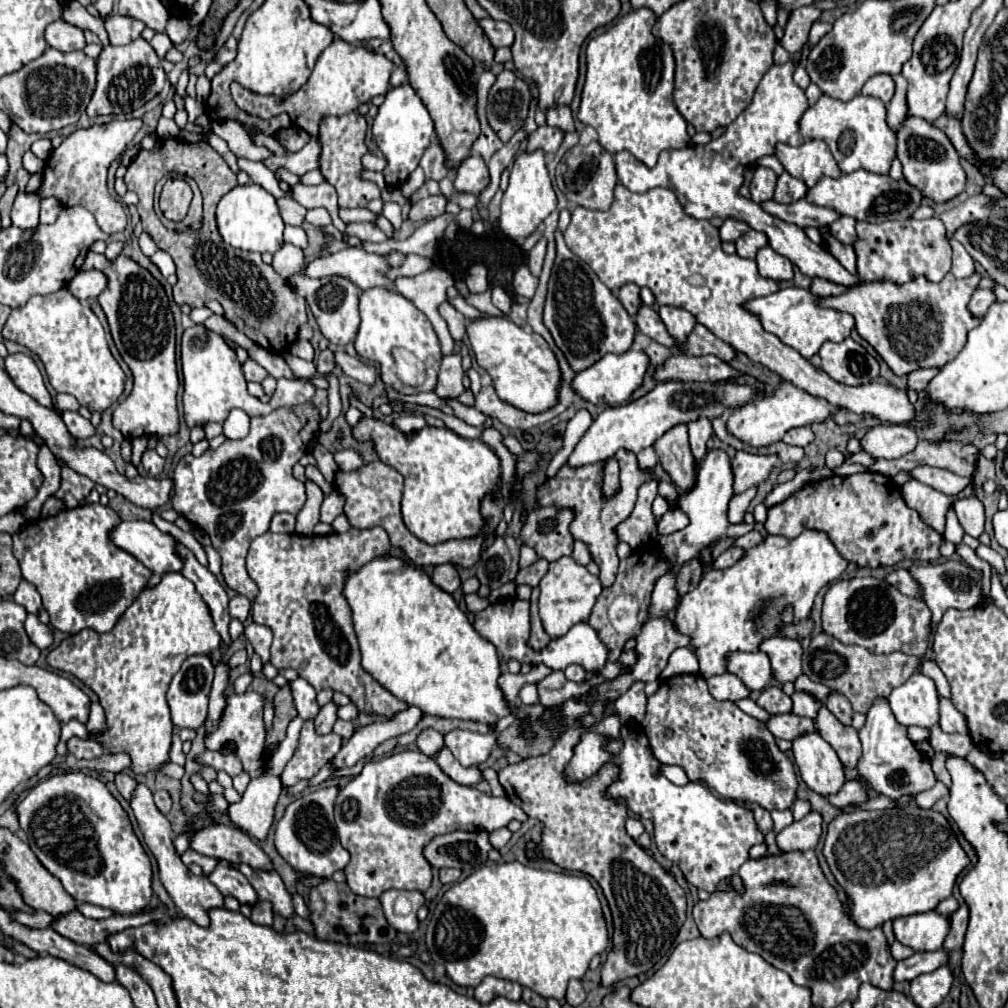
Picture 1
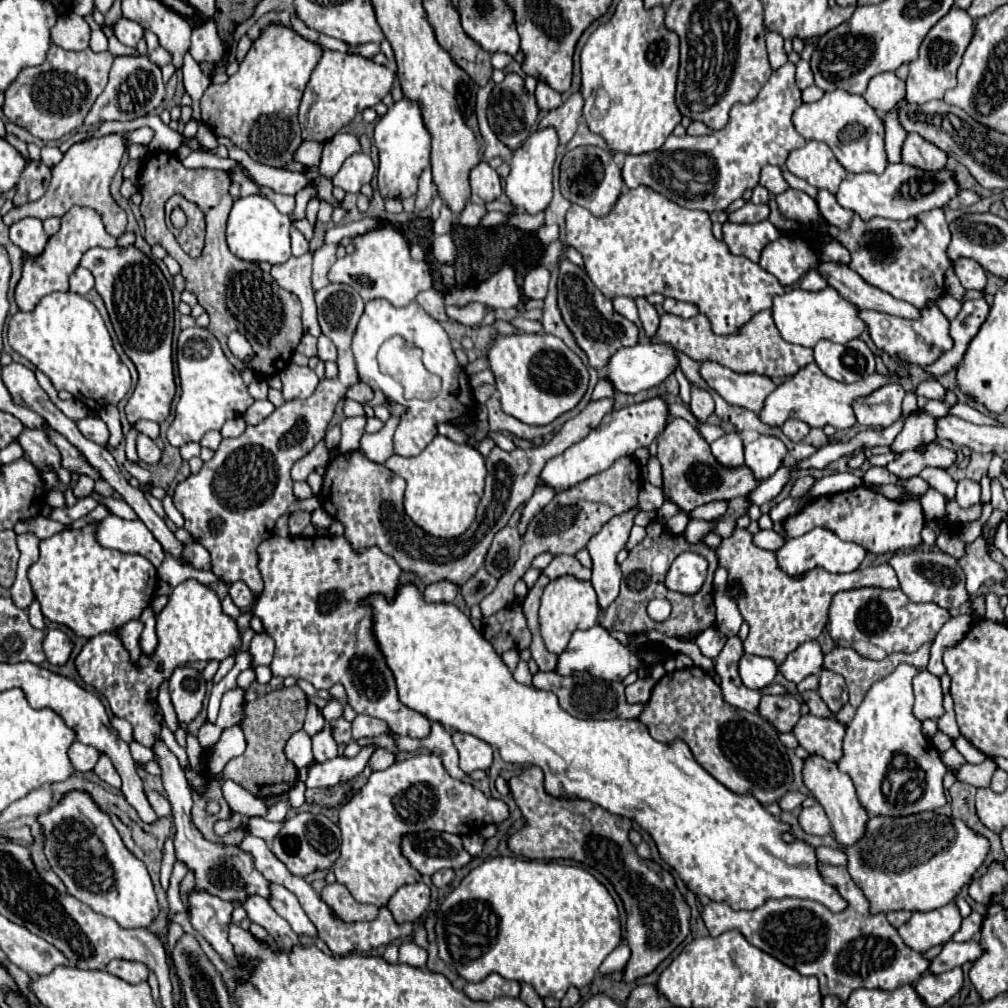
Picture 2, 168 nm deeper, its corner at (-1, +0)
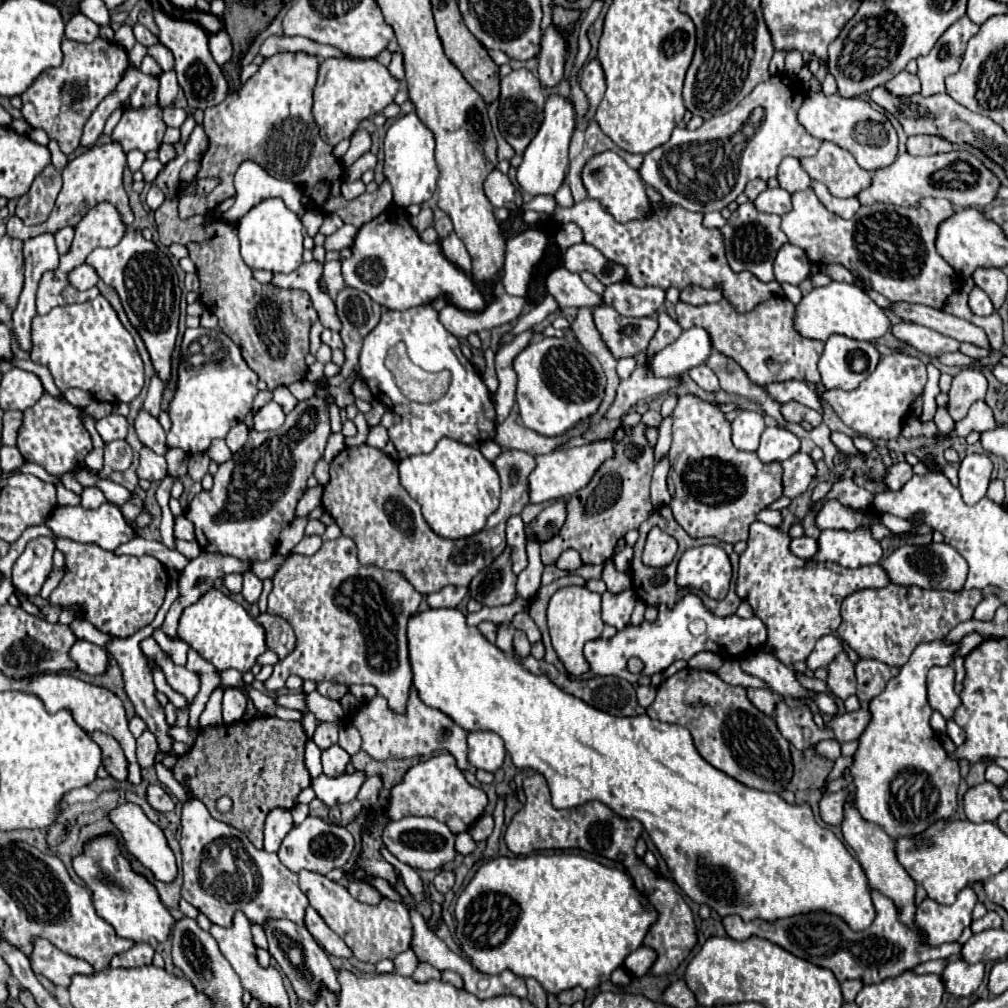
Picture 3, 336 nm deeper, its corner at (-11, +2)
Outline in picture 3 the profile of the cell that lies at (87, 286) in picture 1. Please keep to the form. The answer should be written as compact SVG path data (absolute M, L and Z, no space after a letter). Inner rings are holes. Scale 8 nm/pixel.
M84 263L80 267L74 267L68 273L68 283L78 291L86 291L86 289L90 289L90 287L94 287L98 283L98 275L90 265Z

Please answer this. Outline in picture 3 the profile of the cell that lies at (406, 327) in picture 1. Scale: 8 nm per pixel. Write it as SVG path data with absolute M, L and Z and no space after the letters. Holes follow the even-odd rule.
M432 305L412 307L408 311L384 311L380 323L364 339L358 359L358 373L380 403L384 403L390 411L402 415L402 423L392 425L388 429L390 441L398 451L398 459L430 453L442 437L450 437L466 445L478 445L482 441L494 439L496 435L496 411L488 387L484 385L482 377L474 371L470 361L462 355L458 339L444 329L444 325L438 319L438 311L434 311ZM400 341L406 343L406 347L412 351L416 365L432 371L448 369L452 373L450 389L442 399L424 405L408 401L400 393L400 389L394 383L394 377L384 365L388 351Z

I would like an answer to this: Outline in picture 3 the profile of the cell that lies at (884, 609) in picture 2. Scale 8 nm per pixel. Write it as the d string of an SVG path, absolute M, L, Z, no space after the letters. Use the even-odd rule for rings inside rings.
M892 583L882 589L862 589L844 599L842 623L836 635L862 659L876 659L892 667L902 667L916 645L924 641L938 641L958 623L972 619L972 613L982 599L984 595L980 589L936 591Z

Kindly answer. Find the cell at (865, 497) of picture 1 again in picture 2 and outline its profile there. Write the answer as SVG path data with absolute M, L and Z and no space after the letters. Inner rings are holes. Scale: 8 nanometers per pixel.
M860 485L850 491L818 497L806 503L798 513L790 515L784 521L784 531L788 537L800 537L808 533L812 527L826 527L834 531L842 541L854 541L862 545L868 553L884 555L884 553L896 553L920 547L924 515L918 501L906 501L906 503L894 501L870 487Z

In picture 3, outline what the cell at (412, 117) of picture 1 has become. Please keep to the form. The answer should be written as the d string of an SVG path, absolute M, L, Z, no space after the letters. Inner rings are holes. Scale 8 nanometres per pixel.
M416 113L398 117L386 133L384 139L384 175L392 183L394 203L398 207L408 207L412 203L426 203L436 191L438 167L434 161L434 135L422 125Z

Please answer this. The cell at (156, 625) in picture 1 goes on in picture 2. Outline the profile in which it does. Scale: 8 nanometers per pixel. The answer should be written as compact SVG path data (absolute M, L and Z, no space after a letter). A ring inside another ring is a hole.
M186 579L172 589L166 607L156 617L156 635L158 645L154 653L142 653L138 661L130 659L130 653L122 645L118 631L100 633L88 639L88 643L74 659L82 681L106 695L112 713L126 719L134 727L134 741L142 743L144 747L154 745L154 741L160 737L164 717L158 713L158 693L174 669L184 667L190 661L222 661L232 651L240 649L236 621L222 613L218 595L196 579Z

